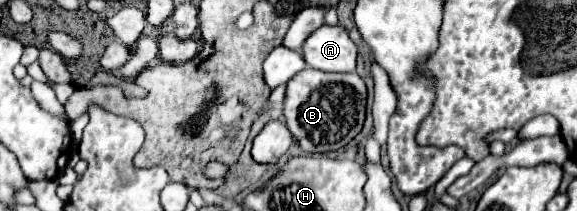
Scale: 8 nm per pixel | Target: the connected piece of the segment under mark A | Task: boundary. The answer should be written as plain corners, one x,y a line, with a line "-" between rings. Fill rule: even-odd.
321,25
303,43
303,57
319,71
349,73
357,67
357,47
341,25

